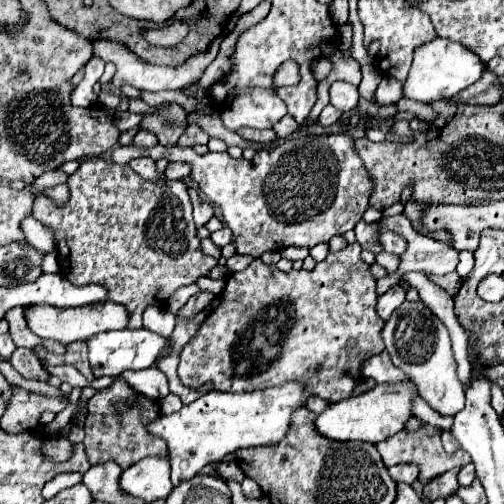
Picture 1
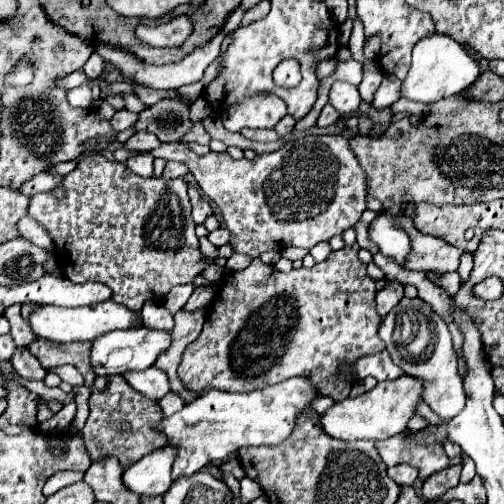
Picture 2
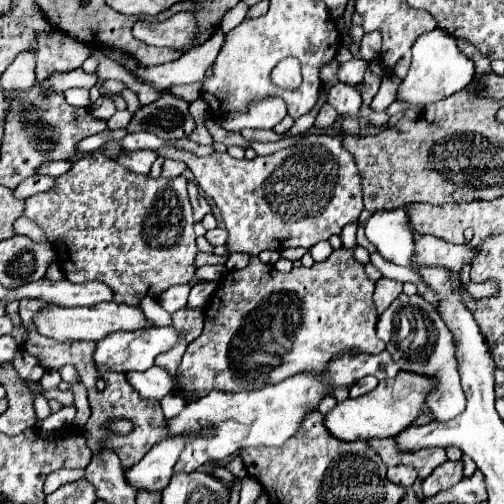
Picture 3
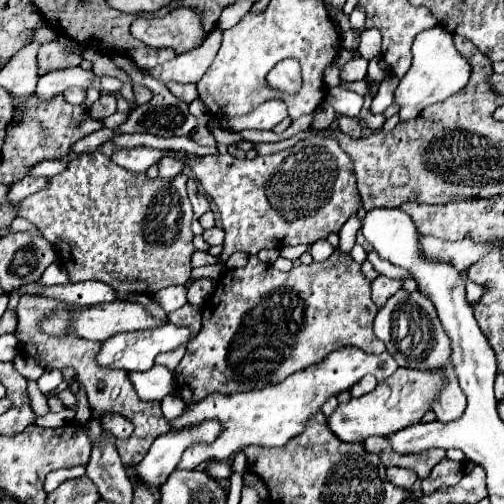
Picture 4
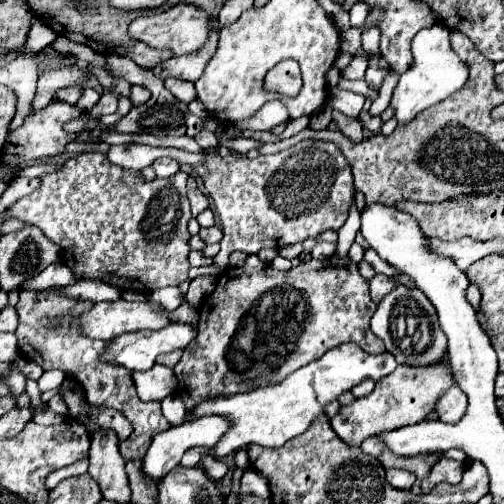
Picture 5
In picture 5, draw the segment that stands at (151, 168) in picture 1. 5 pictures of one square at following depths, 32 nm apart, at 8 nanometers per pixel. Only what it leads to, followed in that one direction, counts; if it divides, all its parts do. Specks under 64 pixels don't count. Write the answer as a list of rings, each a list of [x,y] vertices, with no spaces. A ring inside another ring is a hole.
[[[132,144],[132,146],[112,146],[108,150],[108,158],[116,166],[140,172],[146,166],[150,166],[154,160],[168,156],[168,152],[170,152],[170,148],[152,148],[152,146]]]

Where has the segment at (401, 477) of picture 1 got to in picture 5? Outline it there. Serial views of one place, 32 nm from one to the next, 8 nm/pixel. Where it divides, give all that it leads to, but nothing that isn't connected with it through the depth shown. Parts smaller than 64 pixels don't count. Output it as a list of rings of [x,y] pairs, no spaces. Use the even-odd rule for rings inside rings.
[[[394,468],[386,470],[386,478],[398,490],[410,490],[414,480],[416,480],[416,476],[412,472],[408,472],[408,470],[394,470]]]

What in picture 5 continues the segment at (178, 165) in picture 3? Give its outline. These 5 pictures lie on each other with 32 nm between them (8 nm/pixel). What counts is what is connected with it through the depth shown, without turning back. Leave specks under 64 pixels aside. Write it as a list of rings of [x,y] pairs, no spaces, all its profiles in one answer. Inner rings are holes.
[[[168,157],[159,158],[154,161],[152,166],[154,166],[158,178],[170,178],[170,176],[174,176],[180,170],[180,164],[176,160]]]

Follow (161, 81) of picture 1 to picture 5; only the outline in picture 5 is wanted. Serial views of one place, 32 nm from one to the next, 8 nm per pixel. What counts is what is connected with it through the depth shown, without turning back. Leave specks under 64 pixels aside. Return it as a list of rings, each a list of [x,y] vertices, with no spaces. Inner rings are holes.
[[[212,32],[212,36],[208,38],[206,46],[200,48],[198,52],[170,58],[170,60],[158,64],[152,72],[154,72],[158,78],[162,78],[162,80],[166,80],[166,78],[176,78],[176,80],[184,80],[184,82],[196,82],[198,76],[204,72],[208,60],[214,56],[218,38],[218,32]]]

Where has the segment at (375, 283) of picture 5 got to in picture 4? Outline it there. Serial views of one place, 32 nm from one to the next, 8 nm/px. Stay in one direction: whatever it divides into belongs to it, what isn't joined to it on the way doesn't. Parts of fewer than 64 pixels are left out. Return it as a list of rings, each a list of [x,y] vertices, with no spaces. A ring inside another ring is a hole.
[[[378,276],[372,282],[372,300],[378,308],[382,308],[388,302],[388,296],[394,296],[402,288],[400,280],[390,280],[386,276]]]

